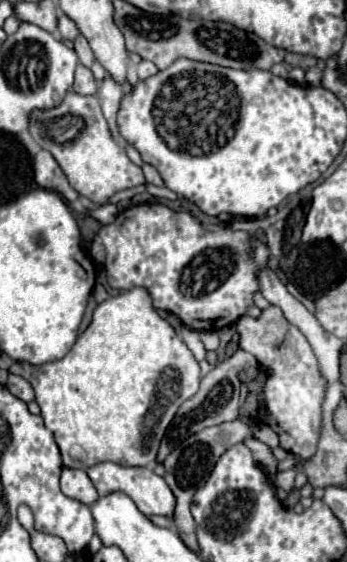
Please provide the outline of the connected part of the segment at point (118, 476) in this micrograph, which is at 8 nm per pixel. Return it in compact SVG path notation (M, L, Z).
M97 463L87 469L87 475L93 481L99 495L107 495L111 491L121 491L121 493L129 495L135 501L135 505L139 507L139 511L145 515L169 515L169 517L173 515L175 495L167 487L165 479L155 475L155 471L149 467L121 467L117 463Z

